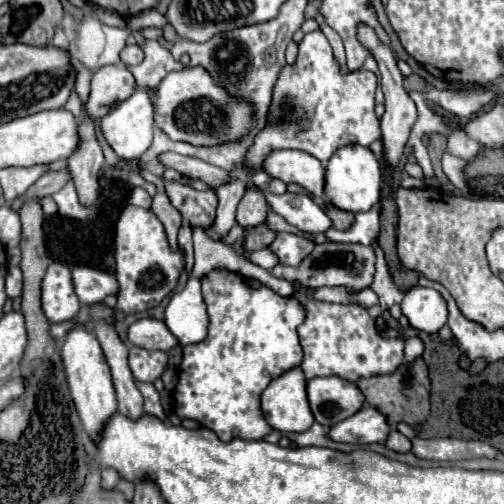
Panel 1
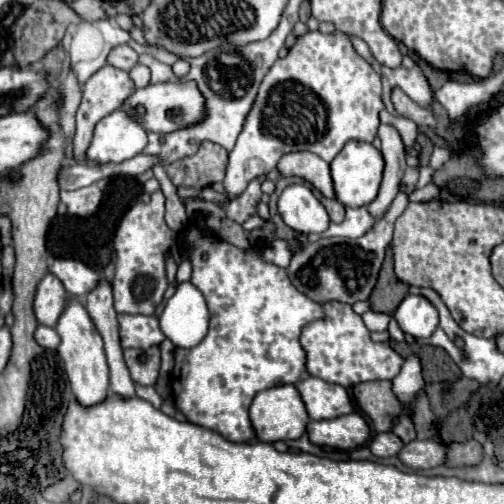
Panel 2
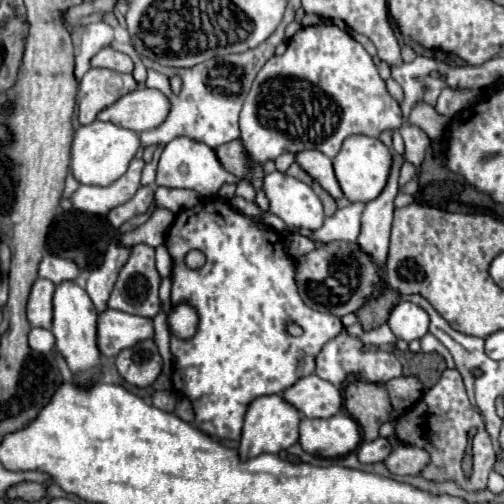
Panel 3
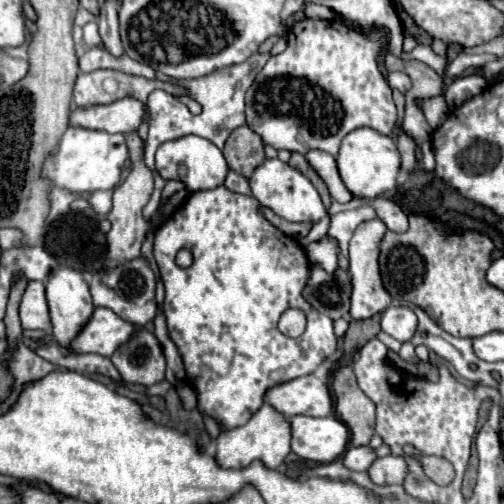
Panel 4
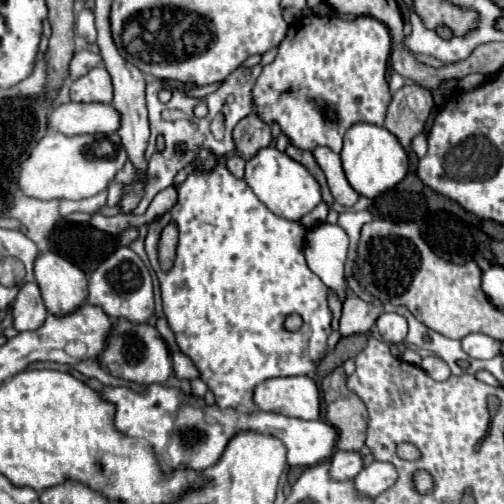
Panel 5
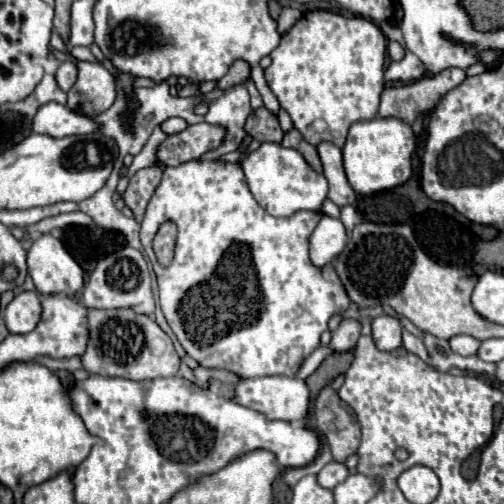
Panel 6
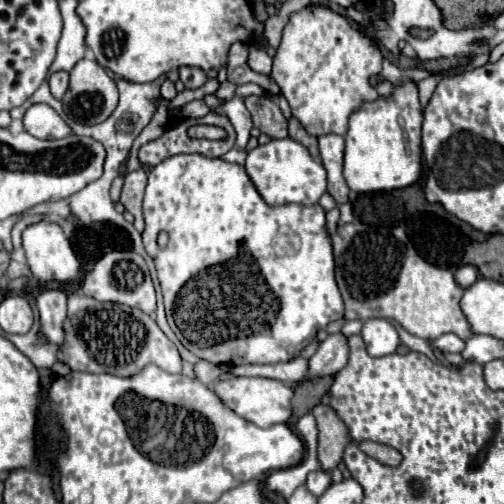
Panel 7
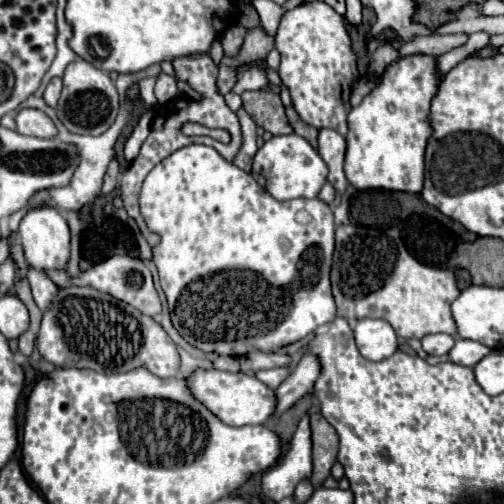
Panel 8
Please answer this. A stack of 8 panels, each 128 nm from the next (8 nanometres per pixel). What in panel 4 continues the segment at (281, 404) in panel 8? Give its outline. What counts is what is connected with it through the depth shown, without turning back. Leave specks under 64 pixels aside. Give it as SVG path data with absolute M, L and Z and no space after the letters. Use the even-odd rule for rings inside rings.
M380 218L366 220L356 228L352 240L350 240L350 274L352 274L352 308L350 318L370 318L378 312L384 312L390 306L390 296L380 280L380 240L388 232L386 224Z

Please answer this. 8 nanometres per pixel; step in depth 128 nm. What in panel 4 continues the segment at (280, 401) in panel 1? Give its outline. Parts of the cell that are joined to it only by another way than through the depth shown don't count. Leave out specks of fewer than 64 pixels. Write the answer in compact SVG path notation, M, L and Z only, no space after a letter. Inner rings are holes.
M264 402L264 406L260 406L244 426L220 432L220 438L216 442L216 462L224 468L244 468L250 462L260 460L268 468L278 468L292 450L290 438L292 434L286 416Z

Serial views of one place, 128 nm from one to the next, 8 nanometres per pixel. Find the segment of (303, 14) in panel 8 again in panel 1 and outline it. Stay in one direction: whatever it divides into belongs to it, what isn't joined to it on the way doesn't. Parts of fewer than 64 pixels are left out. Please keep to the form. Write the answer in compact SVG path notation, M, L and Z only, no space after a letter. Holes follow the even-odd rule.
M322 30L308 32L300 42L300 52L294 66L286 66L276 82L274 100L268 114L266 128L254 138L254 146L250 146L246 160L230 170L232 182L222 184L218 188L218 210L214 224L208 226L208 234L216 240L224 240L230 228L236 224L236 206L246 192L248 172L246 168L260 170L264 158L272 150L296 148L312 154L322 164L330 160L330 156L350 144L370 146L374 140L380 140L380 122L374 114L374 92L376 92L376 76L372 72L350 72L342 74L334 56L332 46L322 34Z

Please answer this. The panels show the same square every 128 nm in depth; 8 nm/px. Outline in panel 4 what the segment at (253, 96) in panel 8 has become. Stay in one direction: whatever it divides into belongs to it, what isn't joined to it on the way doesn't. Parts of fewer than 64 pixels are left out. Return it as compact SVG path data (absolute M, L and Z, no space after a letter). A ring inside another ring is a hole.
M240 126L232 132L224 146L224 158L228 168L242 174L244 178L252 176L252 172L264 162L264 144L258 134L254 134L248 126Z

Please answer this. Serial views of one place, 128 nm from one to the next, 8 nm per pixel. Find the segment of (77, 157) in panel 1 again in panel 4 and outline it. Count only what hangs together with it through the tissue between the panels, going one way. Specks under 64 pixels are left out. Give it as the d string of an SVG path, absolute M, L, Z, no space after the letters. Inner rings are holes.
M94 70L88 74L78 74L74 86L74 102L80 108L110 104L126 96L134 96L144 102L154 88L164 88L170 94L186 94L186 90L176 84L144 80L142 76L130 76L118 70Z

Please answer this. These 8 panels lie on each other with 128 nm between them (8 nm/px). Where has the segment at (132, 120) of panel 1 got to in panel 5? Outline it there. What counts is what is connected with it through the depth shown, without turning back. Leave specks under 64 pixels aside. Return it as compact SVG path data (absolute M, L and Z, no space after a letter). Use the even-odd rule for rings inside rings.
M48 132L32 150L30 158L22 164L20 170L20 182L18 188L26 196L34 196L40 200L54 200L54 198L66 198L66 200L82 200L90 198L102 190L108 188L116 172L124 166L126 152L120 144L118 134L80 134L80 136L64 136L60 132ZM100 144L110 144L116 154L100 152Z

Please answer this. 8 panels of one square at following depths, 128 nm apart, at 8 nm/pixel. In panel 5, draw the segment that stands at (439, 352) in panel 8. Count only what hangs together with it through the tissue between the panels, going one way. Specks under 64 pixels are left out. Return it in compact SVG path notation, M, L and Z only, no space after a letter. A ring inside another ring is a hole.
M468 334L466 338L462 338L462 348L466 350L466 354L482 360L502 354L500 344L502 344L500 340L492 340L490 336L480 336L480 334Z

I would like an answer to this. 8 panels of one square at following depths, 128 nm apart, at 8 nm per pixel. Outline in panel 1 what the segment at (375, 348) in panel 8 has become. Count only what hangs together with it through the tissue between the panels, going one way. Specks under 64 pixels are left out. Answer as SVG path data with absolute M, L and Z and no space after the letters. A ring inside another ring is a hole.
M414 286L402 300L402 314L416 330L436 334L448 320L448 304L438 290Z

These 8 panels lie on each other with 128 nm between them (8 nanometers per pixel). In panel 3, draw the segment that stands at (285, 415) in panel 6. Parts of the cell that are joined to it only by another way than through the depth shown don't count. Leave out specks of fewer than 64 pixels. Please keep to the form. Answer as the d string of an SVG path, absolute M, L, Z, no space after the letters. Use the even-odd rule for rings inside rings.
M310 374L282 392L306 418L330 418L342 412L342 394L334 384Z

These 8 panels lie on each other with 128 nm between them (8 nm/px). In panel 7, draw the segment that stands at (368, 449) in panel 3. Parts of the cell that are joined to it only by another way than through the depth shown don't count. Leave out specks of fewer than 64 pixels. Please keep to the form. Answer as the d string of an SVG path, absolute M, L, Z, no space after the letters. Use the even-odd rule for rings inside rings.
M318 470L318 472L310 472L306 486L310 488L310 492L314 492L316 496L322 496L326 492L326 488L332 484L332 474Z

